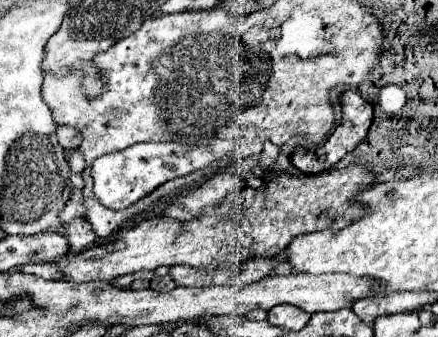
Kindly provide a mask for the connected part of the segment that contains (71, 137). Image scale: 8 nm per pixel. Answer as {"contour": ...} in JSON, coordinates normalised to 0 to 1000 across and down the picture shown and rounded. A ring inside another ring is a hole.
{"contour":[[[135,374],[135,386],[130,386],[130,404],[135,404],[135,427],[144,427],[144,439],[171,439],[176,433],[176,398],[162,386],[162,380],[153,380],[153,374]]]}

